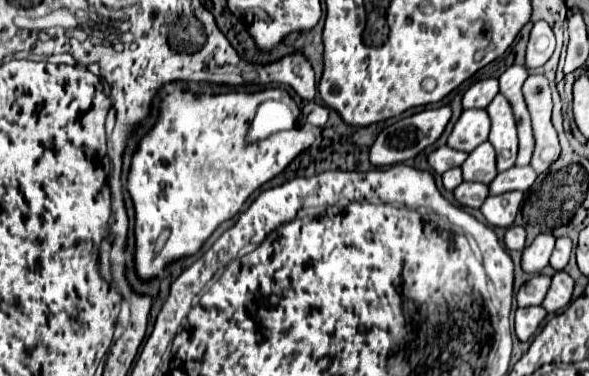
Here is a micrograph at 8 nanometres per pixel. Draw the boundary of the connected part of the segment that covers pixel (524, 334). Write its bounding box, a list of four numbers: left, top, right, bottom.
[515,306,547,342]

